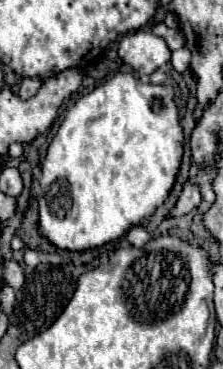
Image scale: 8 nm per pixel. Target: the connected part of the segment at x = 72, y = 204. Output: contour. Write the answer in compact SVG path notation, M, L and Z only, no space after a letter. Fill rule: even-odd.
M118 73L116 77L112 77L110 81L106 81L104 85L92 89L90 93L82 95L66 113L56 137L52 139L46 159L42 163L42 179L40 179L40 187L42 187L42 197L38 199L40 203L40 231L42 235L56 247L60 249L68 249L68 251L86 251L86 249L94 249L100 247L104 243L116 241L122 235L128 233L128 229L136 227L142 219L150 217L170 195L174 183L176 183L176 175L180 171L180 163L182 163L182 153L184 153L184 131L180 127L180 115L178 115L178 107L174 103L174 89L170 85L154 85L154 83L140 83L132 73Z

